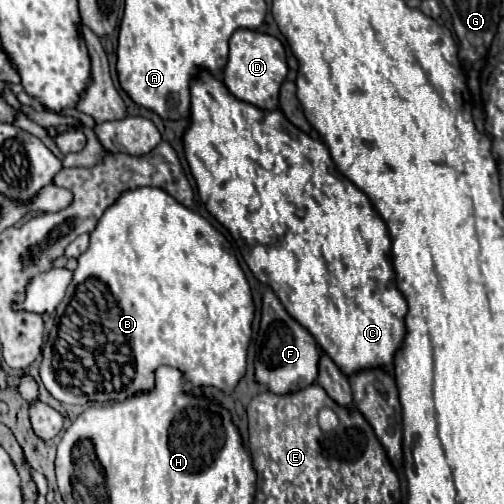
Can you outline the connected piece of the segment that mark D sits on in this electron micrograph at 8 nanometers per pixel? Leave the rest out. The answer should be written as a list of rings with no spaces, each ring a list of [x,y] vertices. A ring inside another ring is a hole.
[[[237,30],[229,40],[229,60],[223,70],[223,84],[241,102],[249,102],[261,110],[279,108],[279,88],[287,76],[287,62],[283,44],[261,32]]]

